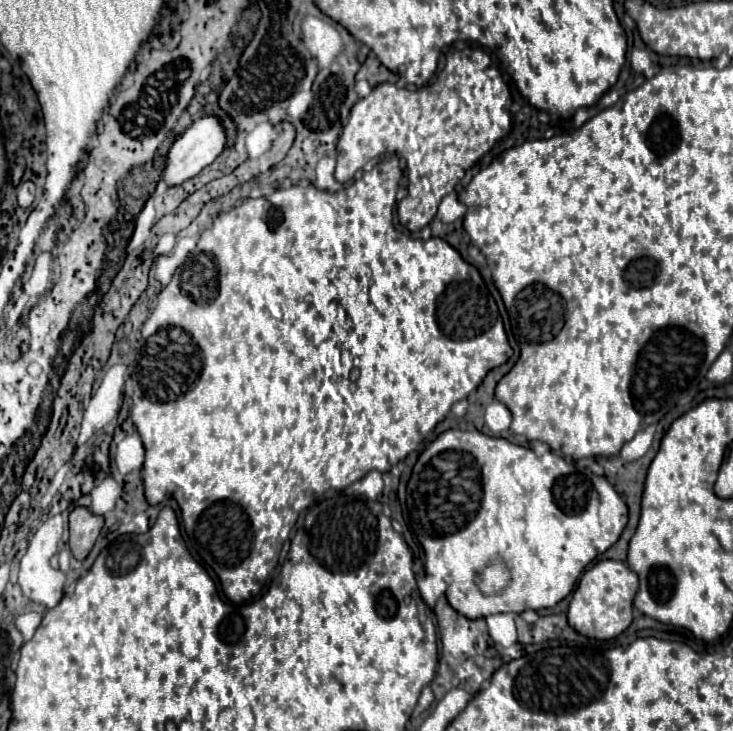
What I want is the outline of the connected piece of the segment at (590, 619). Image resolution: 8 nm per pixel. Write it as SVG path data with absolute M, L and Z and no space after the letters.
M613 559L597 561L581 575L573 591L567 611L569 625L577 633L589 639L601 639L601 641L615 639L633 621L633 597L637 595L637 589L639 589L639 577L623 561L613 561Z

